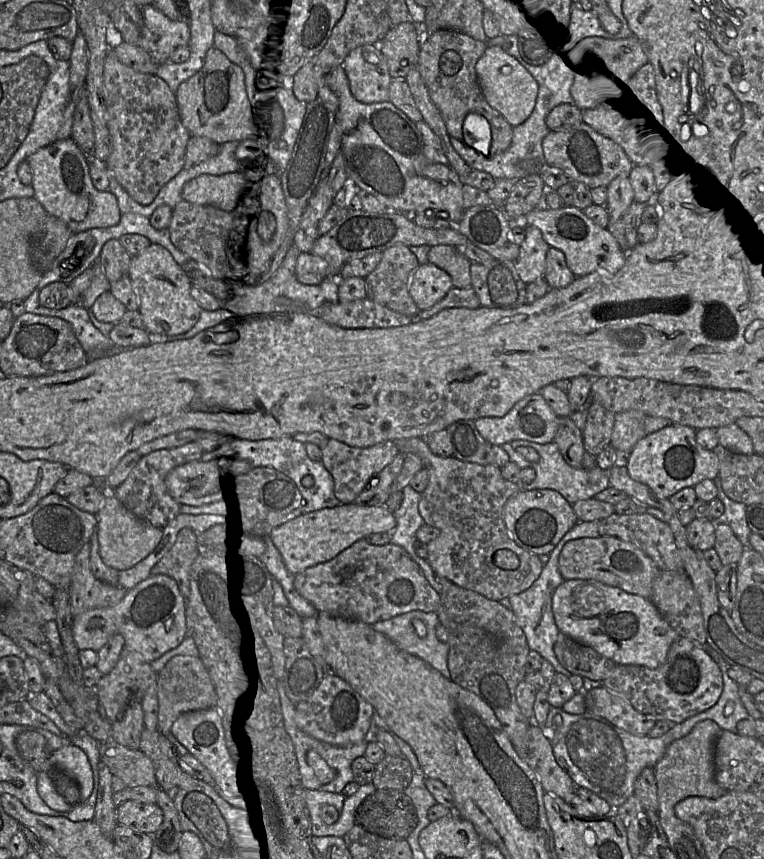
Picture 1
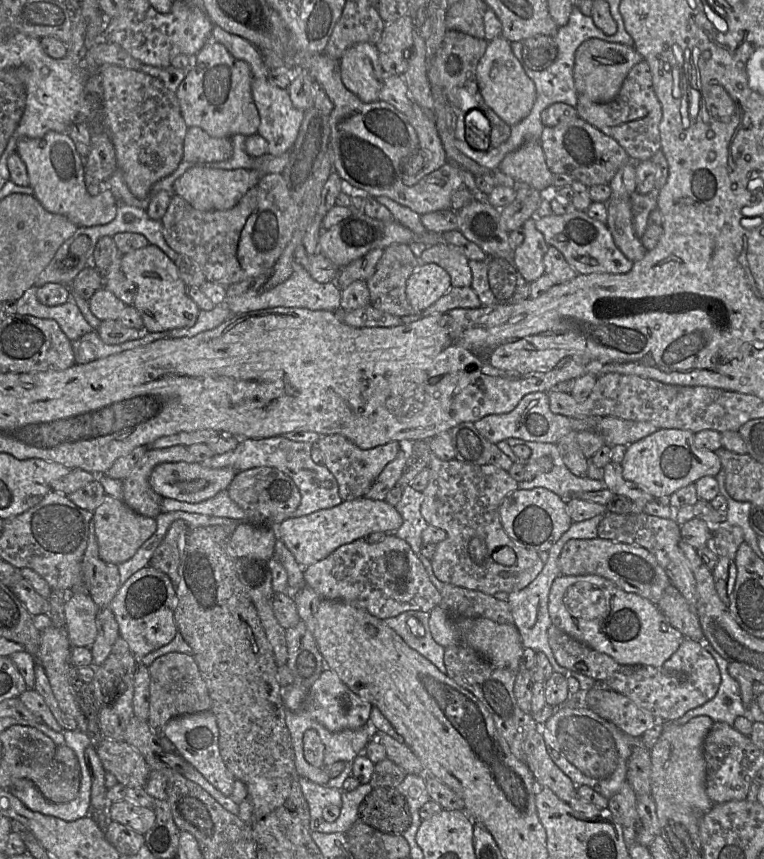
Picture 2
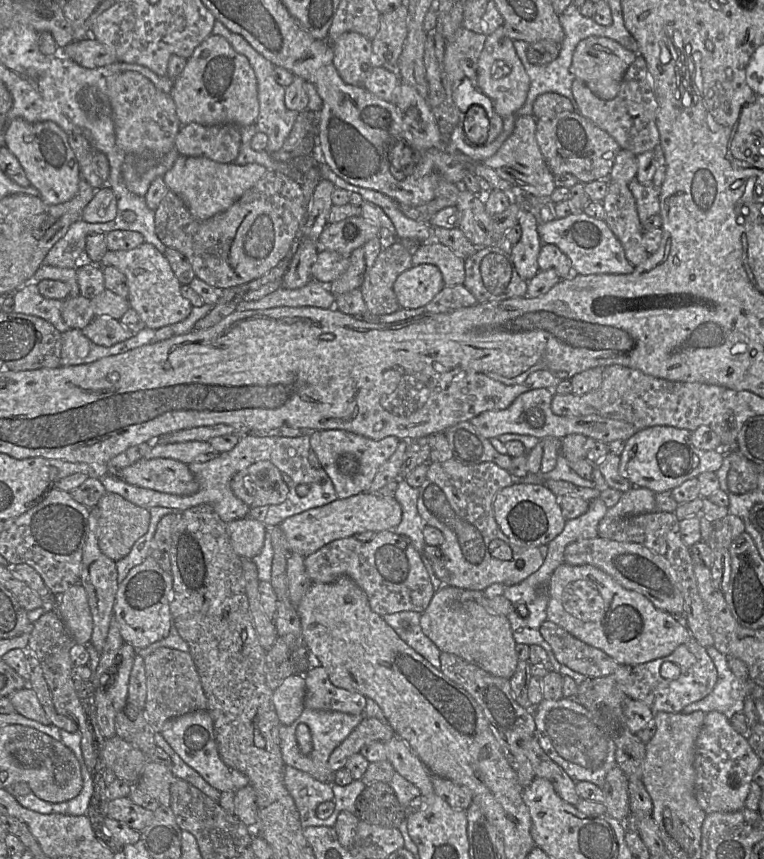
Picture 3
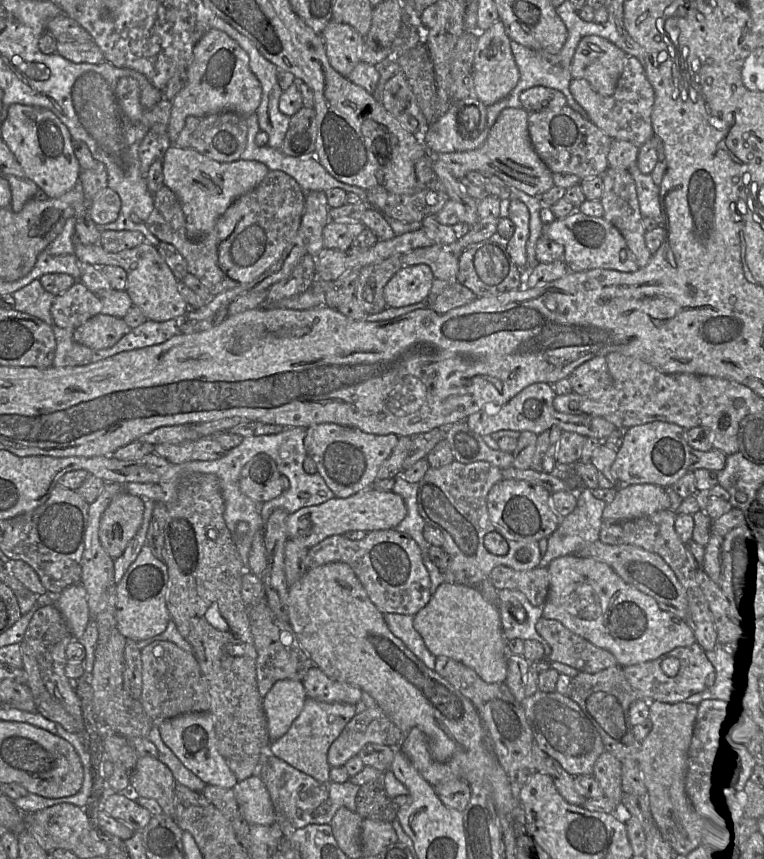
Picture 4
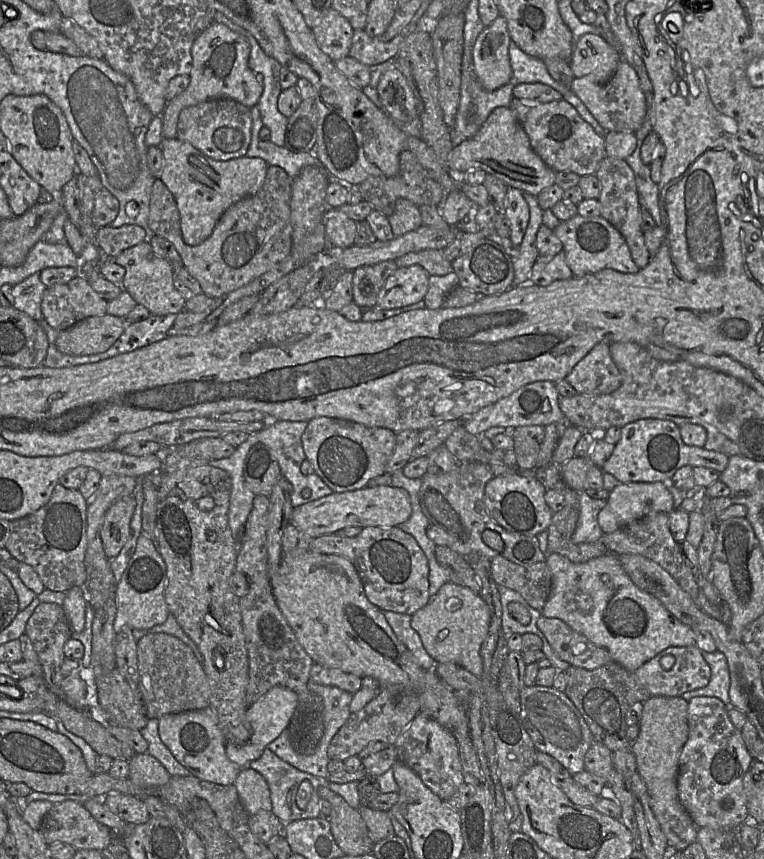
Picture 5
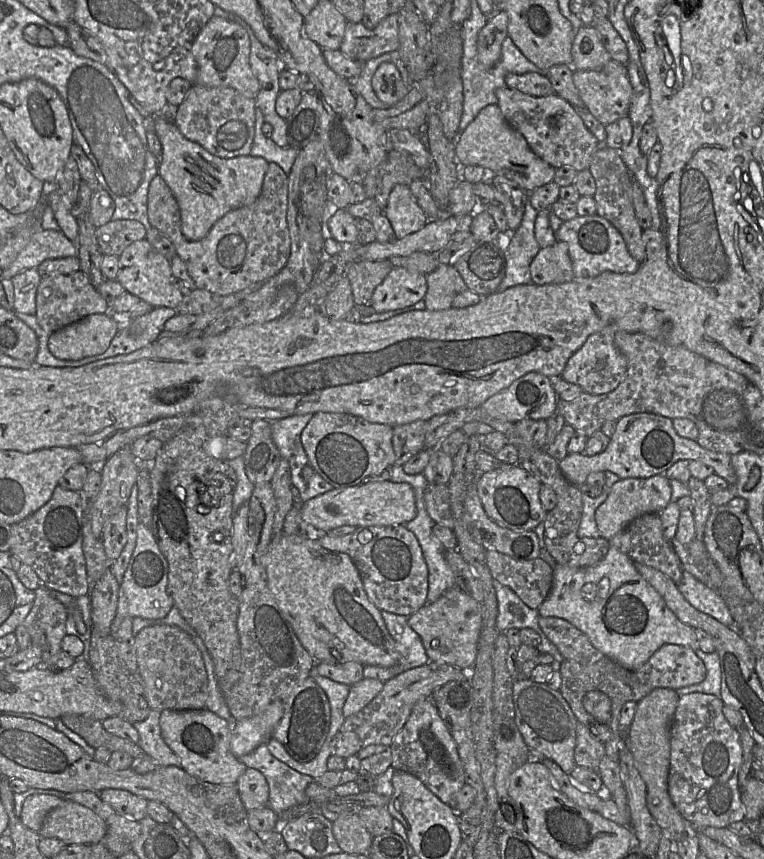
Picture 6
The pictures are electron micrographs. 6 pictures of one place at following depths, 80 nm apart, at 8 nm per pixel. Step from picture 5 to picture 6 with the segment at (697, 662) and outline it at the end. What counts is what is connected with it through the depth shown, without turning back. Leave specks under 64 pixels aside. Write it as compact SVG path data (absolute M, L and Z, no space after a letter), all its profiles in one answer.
M665 644L661 646L639 669L635 670L639 676L643 676L655 688L679 688L699 684L707 675L703 661L690 647L677 644Z

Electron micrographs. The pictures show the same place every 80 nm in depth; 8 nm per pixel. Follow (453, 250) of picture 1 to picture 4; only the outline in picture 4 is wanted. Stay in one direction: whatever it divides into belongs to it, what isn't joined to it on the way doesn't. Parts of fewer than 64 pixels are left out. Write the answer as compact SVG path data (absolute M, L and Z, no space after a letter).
M439 243L405 253L401 256L401 261L404 266L426 264L431 268L434 278L457 282L459 254Z

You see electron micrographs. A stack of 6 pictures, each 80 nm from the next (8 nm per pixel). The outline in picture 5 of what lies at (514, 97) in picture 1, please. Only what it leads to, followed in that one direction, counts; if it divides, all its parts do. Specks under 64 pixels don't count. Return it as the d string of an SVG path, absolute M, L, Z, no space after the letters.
M501 15L484 27L475 41L474 70L480 84L488 91L497 90L511 80L510 42L507 21Z

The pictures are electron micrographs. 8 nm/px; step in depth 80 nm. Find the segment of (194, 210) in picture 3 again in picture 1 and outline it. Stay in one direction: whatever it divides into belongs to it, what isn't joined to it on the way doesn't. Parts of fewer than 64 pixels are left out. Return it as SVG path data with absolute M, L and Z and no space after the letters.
M238 171L223 175L201 174L184 184L182 198L193 204L230 210L238 204L249 182Z

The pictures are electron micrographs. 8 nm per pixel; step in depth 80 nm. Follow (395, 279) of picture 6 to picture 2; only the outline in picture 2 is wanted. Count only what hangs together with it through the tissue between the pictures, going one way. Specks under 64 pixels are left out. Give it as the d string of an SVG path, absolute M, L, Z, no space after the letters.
M419 263L406 283L406 298L415 311L422 312L452 287L449 274L435 263Z

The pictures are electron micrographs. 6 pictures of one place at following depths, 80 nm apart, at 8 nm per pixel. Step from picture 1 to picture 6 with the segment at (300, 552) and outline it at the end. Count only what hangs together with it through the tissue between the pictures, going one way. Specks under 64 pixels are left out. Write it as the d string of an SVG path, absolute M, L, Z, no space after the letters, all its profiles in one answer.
M390 480L345 488L333 488L298 506L302 519L316 533L326 533L341 526L404 525L417 515L415 493L410 484Z

